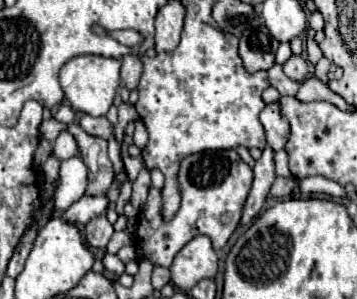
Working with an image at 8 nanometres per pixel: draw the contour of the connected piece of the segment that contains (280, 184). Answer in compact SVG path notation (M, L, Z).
M277 176L273 186L271 186L271 196L275 198L283 198L283 196L289 196L293 192L293 188L297 186L295 178L283 178L283 176Z

